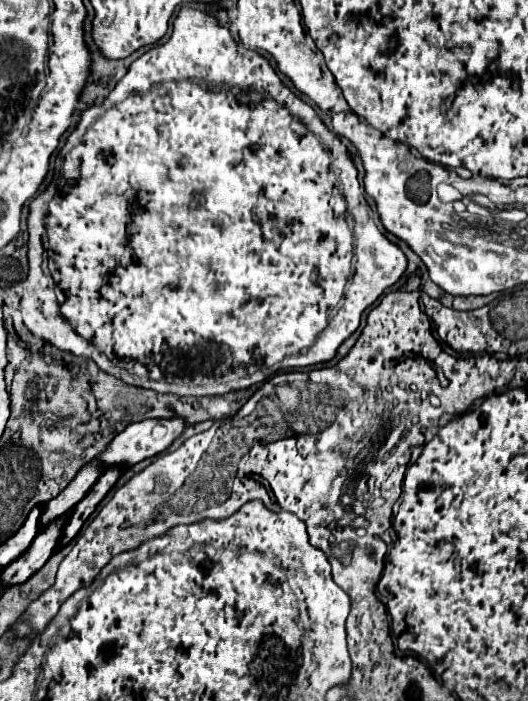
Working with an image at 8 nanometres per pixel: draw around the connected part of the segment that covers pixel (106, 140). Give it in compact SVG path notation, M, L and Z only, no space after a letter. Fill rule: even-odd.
M183 8L181 12L179 12L179 16L175 18L175 22L173 22L173 34L171 34L171 38L165 42L165 44L161 44L161 46L155 46L155 48L151 48L149 52L145 52L139 60L135 60L131 66L129 66L129 72L125 74L125 78L115 86L115 90L107 96L107 100L103 102L103 106L93 106L93 108L89 108L89 110L85 110L81 115L80 122L69 134L69 138L67 138L67 144L61 148L61 152L59 152L58 158L56 158L56 168L64 163L64 157L67 154L67 158L65 158L65 166L63 166L63 178L59 180L59 188L57 188L57 181L60 177L62 177L62 172L55 173L53 182L46 188L43 194L39 194L33 202L31 202L31 212L29 212L29 218L27 218L27 230L29 230L29 274L27 274L27 280L23 282L23 286L19 288L19 296L21 296L21 310L23 310L23 322L25 322L25 326L35 334L35 336L39 336L39 338L43 338L43 340L47 340L47 342L51 342L53 346L57 346L57 348L61 348L61 350L67 350L67 352L71 352L71 354L75 354L75 356L83 356L83 358L91 358L103 372L107 372L107 374L113 374L113 376L117 376L117 378L121 378L125 384L133 384L133 386L141 386L141 388L151 388L151 390L157 390L157 392L171 392L171 394L179 394L179 396L195 396L195 398L199 398L199 396L215 396L215 394L227 394L227 392L231 392L231 390L239 390L239 388L247 388L247 386L251 386L251 384L255 384L251 378L255 376L255 372L265 372L265 370L269 370L269 368L273 368L273 364L277 364L279 360L293 360L299 368L305 368L305 366L311 366L311 364L319 364L319 362L327 362L327 360L331 360L333 356L335 356L335 352L337 352L337 348L339 348L339 344L345 340L345 338L349 338L355 330L357 330L357 326L359 326L359 318L361 318L361 312L367 308L367 306L371 306L383 292L385 292L385 288L389 288L389 286L393 286L399 278L401 278L401 274L403 274L403 270L405 270L405 266L407 266L407 258L405 258L405 254L401 252L401 248L395 244L395 242L391 242L377 226L375 226L375 222L367 222L367 224L355 224L355 222L351 222L351 214L347 214L347 202L343 202L343 188L347 188L347 200L349 200L349 210L353 210L355 206L359 206L359 204L367 204L365 202L365 198L363 198L363 194L361 194L361 186L359 186L359 180L357 180L357 170L355 170L355 166L353 166L353 162L351 162L351 158L349 158L349 152L347 152L347 148L341 144L341 140L333 134L333 132L329 132L327 130L327 126L321 122L321 118L317 116L317 112L309 106L309 104L305 104L301 98L297 98L281 80L279 80L279 76L275 74L275 70L271 68L271 64L269 64L269 60L267 58L263 58L259 52L251 52L251 50L243 50L243 48L239 48L237 46L237 42L233 40L233 36L231 36L231 32L227 30L227 28L223 28L223 26L219 26L217 24L217 20L215 18L211 18L211 16L207 16L207 14L203 14L203 12L199 12L199 10L189 10L189 8ZM181 78L191 78L191 80L199 80L199 82L167 82L167 80L181 80ZM133 84L143 84L143 86L137 86L137 90L147 90L147 88L151 88L151 90L147 90L147 94L137 94L137 92L133 92ZM45 224L47 224L47 248L53 252L53 258L51 258L51 264L49 264L49 270L51 270L51 274L47 274L47 270L45 270L45 266L43 266L43 262L45 262L45 258L43 258L43 252L45 252L45 248L43 248L43 234L45 234ZM225 224L227 224L227 228L229 228L229 232L231 234L223 234L223 230L219 230L219 228L225 228ZM339 304L339 310L331 316L331 312L329 310L335 308ZM99 350L103 350L113 362L119 362L119 366L123 366L123 368L127 368L127 370L131 370L131 372L135 372L135 374L149 374L151 378L155 378L155 380L151 380L149 376L135 376L135 374L131 374L131 372L127 372L127 370L123 370L123 368L119 368L117 364L113 364L103 352L99 352Z

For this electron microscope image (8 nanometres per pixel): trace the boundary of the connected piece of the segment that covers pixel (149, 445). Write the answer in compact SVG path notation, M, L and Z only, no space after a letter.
M149 418L129 424L99 456L105 466L133 466L165 452L185 430L185 418Z

